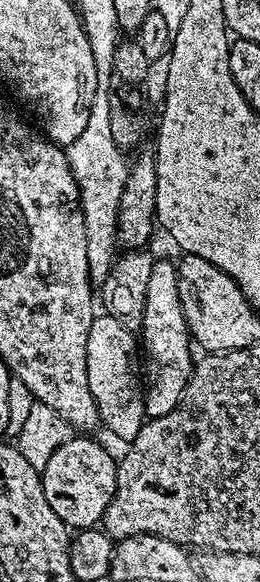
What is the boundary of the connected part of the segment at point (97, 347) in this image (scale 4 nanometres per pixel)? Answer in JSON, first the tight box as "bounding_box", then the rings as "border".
{"bounding_box":[87,315,145,443],"border":[[[108,315],[96,316],[93,327],[89,327],[87,344],[87,374],[89,391],[93,391],[95,406],[99,408],[102,428],[107,428],[123,443],[130,443],[141,431],[145,414],[143,412],[144,382],[141,380],[141,365],[135,362],[137,337],[122,322]]]}

